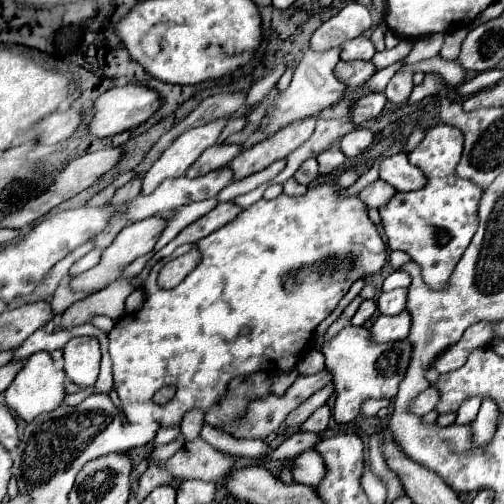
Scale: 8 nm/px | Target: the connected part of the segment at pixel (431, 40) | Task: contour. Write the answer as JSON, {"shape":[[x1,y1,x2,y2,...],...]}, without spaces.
{"shape":[[442,33,420,37,414,43,414,49,410,51,410,55,404,59,404,65,410,65,410,63,418,63,418,61,424,61,424,59,436,57,440,53,442,43,444,43,444,35]]}

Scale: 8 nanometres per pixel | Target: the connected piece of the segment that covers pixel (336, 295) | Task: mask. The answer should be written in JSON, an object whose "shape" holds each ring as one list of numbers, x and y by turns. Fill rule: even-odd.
{"shape":[[322,181,322,183,314,183,308,187,308,191,304,195,278,195,276,199,260,199,256,201,254,205,250,205,248,209,244,209,234,221,226,223,224,227,216,229,214,233,210,233,208,237,200,239,196,243,196,249,200,251,202,259,198,263,198,267,174,289,170,291,162,291,158,285,156,285,156,277,158,277,158,269,162,269,162,265,166,261,172,261,176,259,178,255,182,253,188,253,194,245,192,243,186,243,186,245,180,245,168,259,160,259,152,269,150,269,150,275,144,283,144,293,146,293,146,303,142,305,142,309,138,313,128,313,126,317,118,319,114,329,108,333,108,353,112,357,112,375,114,375,114,389,122,401,122,409,128,417,130,423,138,423,140,421,156,421,160,427,172,427,172,425,180,425,182,423,182,417,192,411,192,409,200,409,200,411,208,411,212,405,220,403,220,399,226,395,226,389,228,389,228,381,232,377,248,377,256,371,270,371,270,373,282,373,282,371,290,371,296,367,298,359,302,357,302,353,306,351,308,343,310,343,310,337,314,333,314,329,336,309,338,301,344,297,344,293,352,287,352,283,356,283,358,279,364,279,366,275,372,275,372,273,378,273,382,269,382,265,386,263,386,245,376,229,376,225,370,221,368,217,368,207,366,203,358,197,358,195,350,195,350,197,340,197,344,189,336,183,336,181],[164,385,174,385,178,387,176,389,176,397,170,399,170,403,166,405,154,405,152,397,154,393,164,387]]}

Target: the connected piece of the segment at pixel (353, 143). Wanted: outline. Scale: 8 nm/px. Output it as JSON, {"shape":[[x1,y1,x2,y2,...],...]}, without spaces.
{"shape":[[358,127,356,131,352,131,350,135,346,135,340,141,340,149,348,159,352,159,352,157,358,157,360,153,364,153,372,145,372,141,374,141,374,135,368,129]]}

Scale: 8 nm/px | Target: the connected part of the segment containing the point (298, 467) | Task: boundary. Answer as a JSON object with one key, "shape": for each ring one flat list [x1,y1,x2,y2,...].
{"shape":[[306,451,306,453,302,453,300,457,294,459,292,475,294,475,296,483,318,487,320,481,324,479,324,475,326,475,324,459,320,457,318,451]]}

